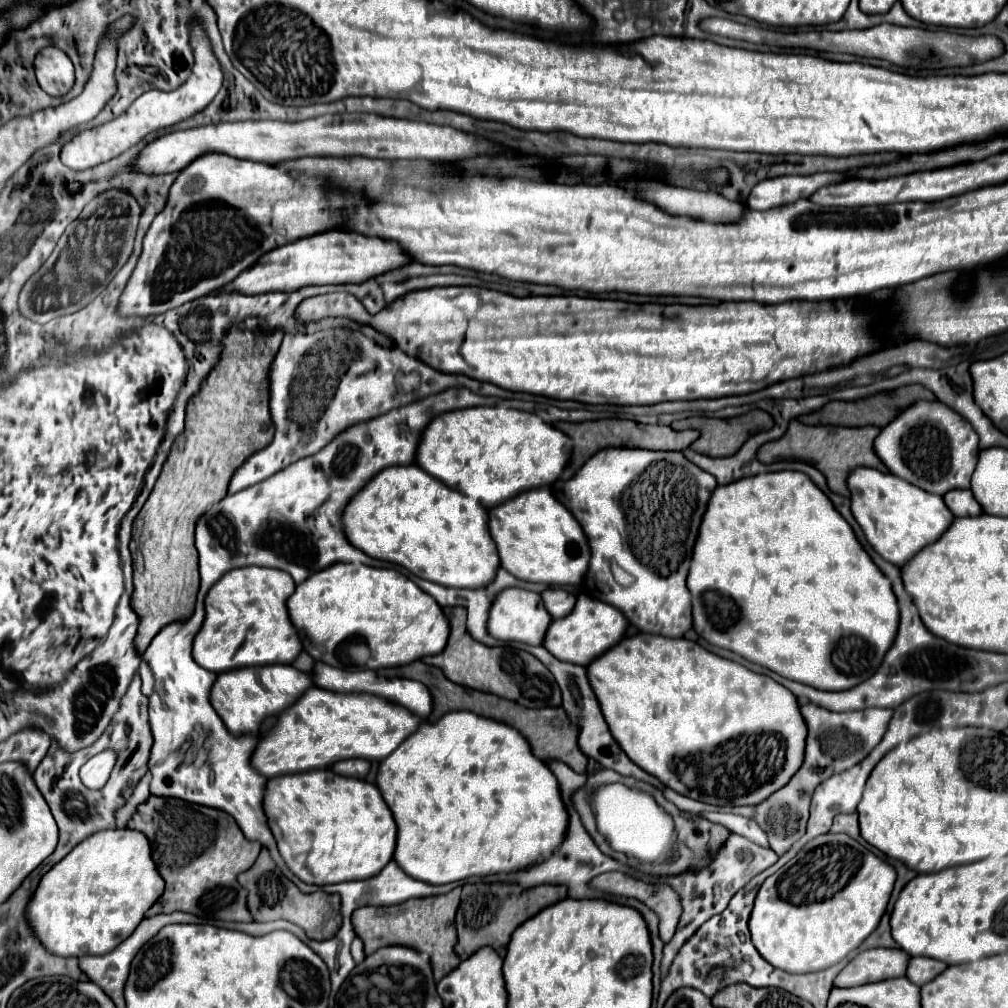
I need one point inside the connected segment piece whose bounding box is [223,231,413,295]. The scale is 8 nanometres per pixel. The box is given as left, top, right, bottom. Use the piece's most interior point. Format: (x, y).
(334, 257)

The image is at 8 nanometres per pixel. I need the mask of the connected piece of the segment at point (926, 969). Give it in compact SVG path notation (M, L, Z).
M911 957L909 965L907 965L907 979L915 985L925 985L927 981L935 979L947 965L943 965L937 959L929 959L929 957Z

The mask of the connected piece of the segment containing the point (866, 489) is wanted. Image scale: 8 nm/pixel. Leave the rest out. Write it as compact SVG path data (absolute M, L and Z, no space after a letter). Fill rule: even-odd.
M857 467L849 473L847 487L851 493L851 513L863 529L865 539L885 561L899 567L925 545L937 541L953 521L941 495L927 493L891 473Z

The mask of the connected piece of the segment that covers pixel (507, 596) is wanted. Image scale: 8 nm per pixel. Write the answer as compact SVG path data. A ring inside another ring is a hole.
M507 587L501 593L497 593L495 605L491 605L491 613L487 619L487 633L503 641L521 641L527 645L541 645L549 623L551 623L551 615L543 607L541 595L519 587Z

